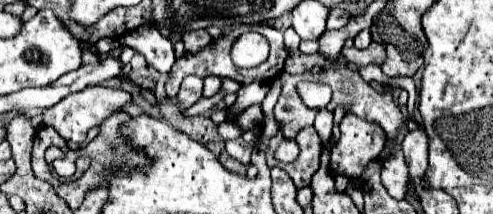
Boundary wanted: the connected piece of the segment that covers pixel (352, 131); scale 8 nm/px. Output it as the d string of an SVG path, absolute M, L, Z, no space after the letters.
M346 115L340 123L340 141L332 147L332 173L358 179L368 163L386 147L386 135L376 123Z

